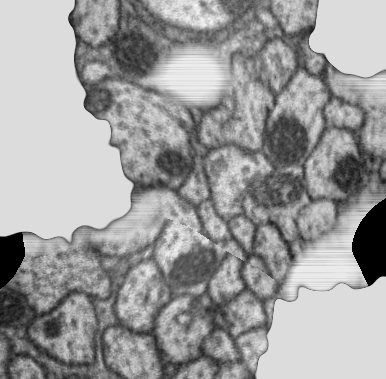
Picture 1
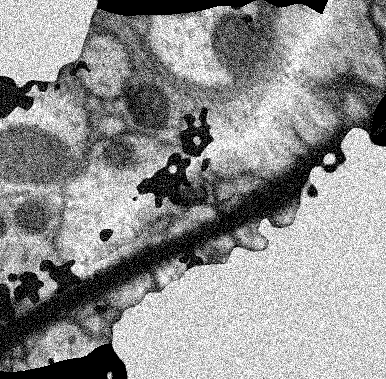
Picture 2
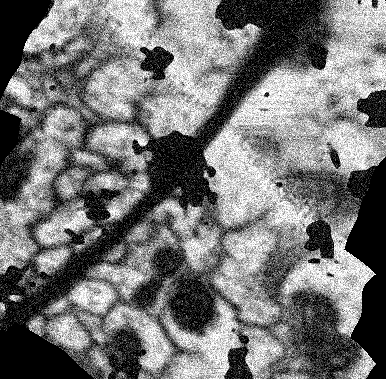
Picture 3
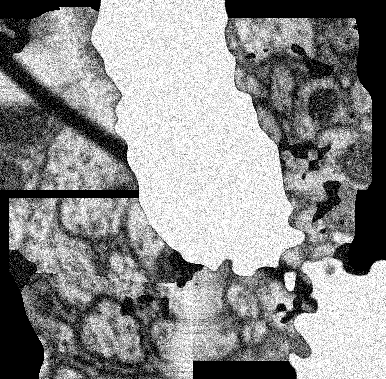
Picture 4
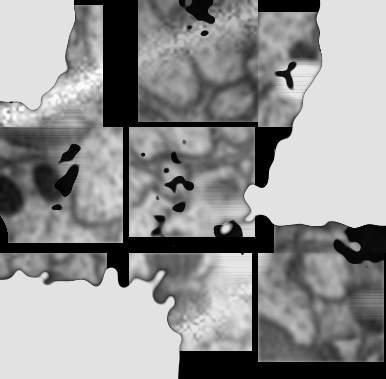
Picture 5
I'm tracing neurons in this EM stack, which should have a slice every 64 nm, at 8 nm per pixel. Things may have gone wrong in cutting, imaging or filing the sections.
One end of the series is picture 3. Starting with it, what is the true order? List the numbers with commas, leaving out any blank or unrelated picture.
3, 4, 5, 2, 1

